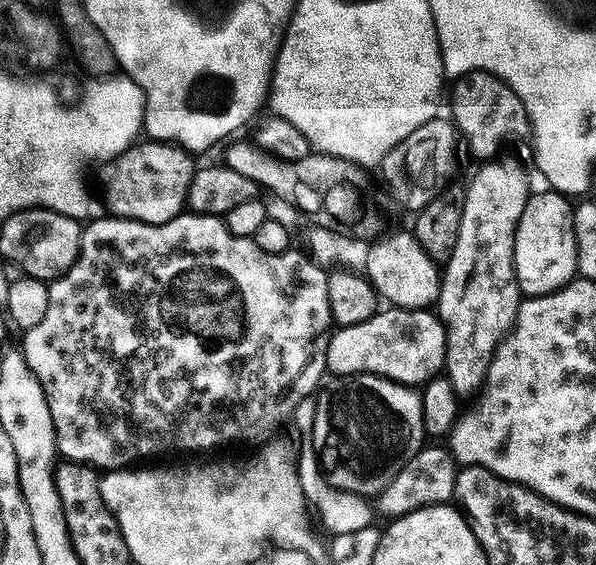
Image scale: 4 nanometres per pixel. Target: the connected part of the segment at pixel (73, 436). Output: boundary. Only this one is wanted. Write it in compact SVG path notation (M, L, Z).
M181 213L174 216L170 221L162 225L153 223L143 223L137 219L121 219L119 217L96 217L91 220L81 230L80 233L80 252L70 265L66 274L59 275L57 279L48 283L50 301L48 302L46 313L42 316L42 321L34 325L34 329L23 332L24 347L22 354L28 363L28 368L34 373L38 385L42 387L42 393L46 397L46 405L50 405L50 417L54 421L56 430L56 449L65 460L82 463L93 469L103 469L104 471L119 471L131 468L141 461L148 461L151 455L168 455L171 451L208 451L211 447L220 447L223 443L256 443L268 441L273 438L274 432L286 419L290 418L296 411L296 406L315 389L320 383L320 378L326 375L328 362L326 353L328 352L328 341L334 330L332 314L330 313L330 297L326 293L329 272L320 264L316 263L303 250L289 249L282 253L266 253L266 249L258 249L258 245L250 237L238 237L230 233L230 229L224 224L223 218L218 215L197 215L195 213Z

